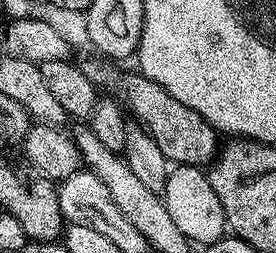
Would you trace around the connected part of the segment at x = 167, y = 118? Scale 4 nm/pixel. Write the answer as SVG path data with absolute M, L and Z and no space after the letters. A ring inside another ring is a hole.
M95 58L79 64L82 73L86 73L86 77L90 77L90 81L98 89L112 87L117 83L124 90L124 95L128 98L129 103L127 106L130 111L130 106L132 106L133 113L137 115L133 116L138 120L140 126L150 133L150 137L154 137L158 149L162 149L169 164L185 167L211 164L218 154L218 148L216 148L218 132L215 127L211 127L198 113L194 113L194 109L182 105L182 101L174 101L174 97L170 97L170 93L166 93L166 89L162 89L158 81L150 81L150 77L139 73L131 75L128 71L122 72L116 79L116 71L112 68L115 66L103 58Z

